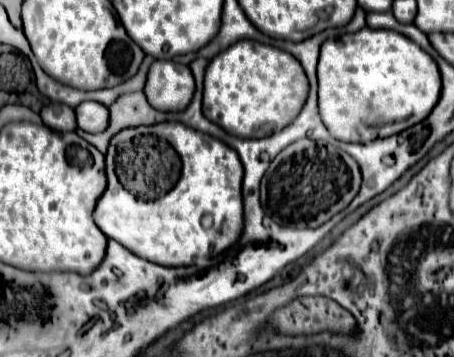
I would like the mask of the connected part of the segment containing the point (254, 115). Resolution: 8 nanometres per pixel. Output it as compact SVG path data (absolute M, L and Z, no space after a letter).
M243 39L209 61L205 71L203 113L231 135L259 139L287 127L301 111L307 93L309 83L305 71L291 53Z

